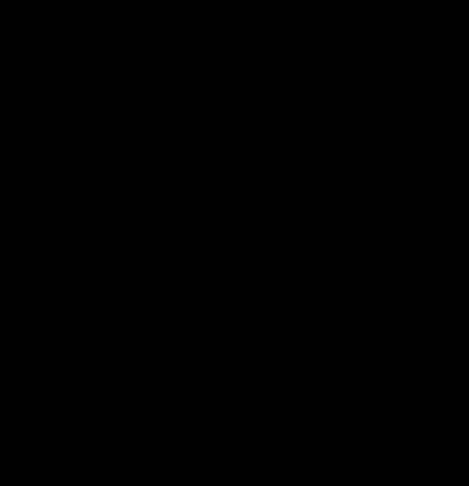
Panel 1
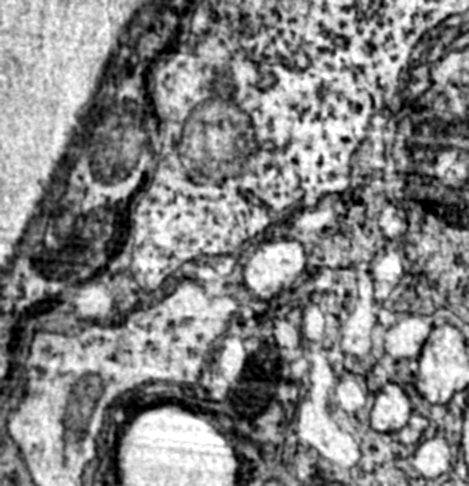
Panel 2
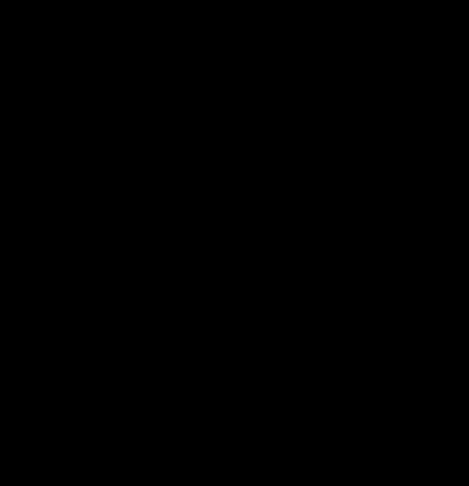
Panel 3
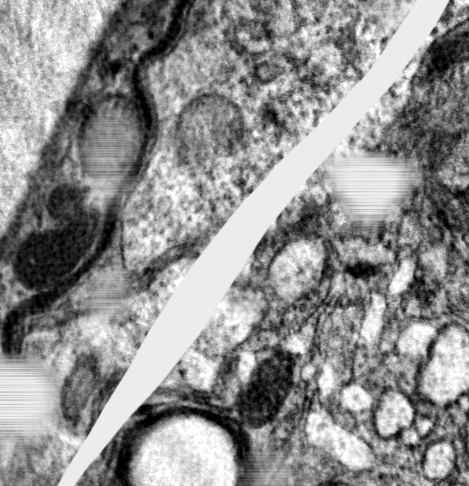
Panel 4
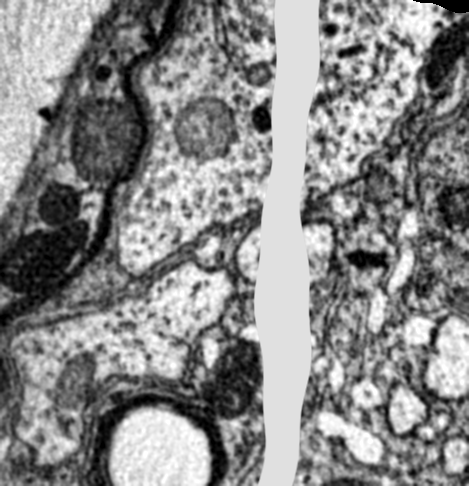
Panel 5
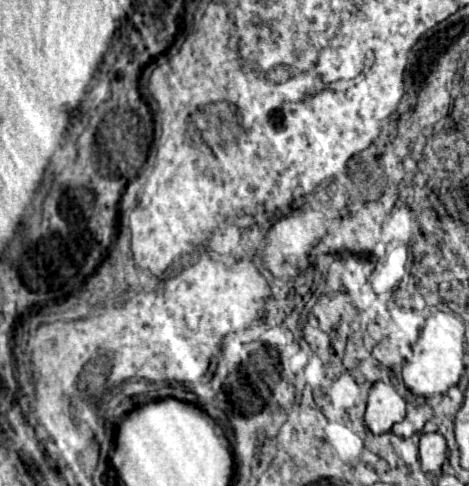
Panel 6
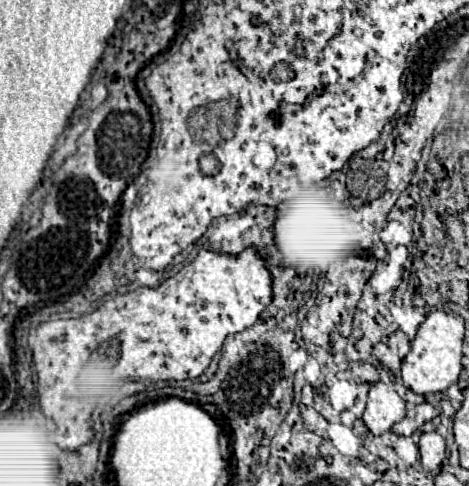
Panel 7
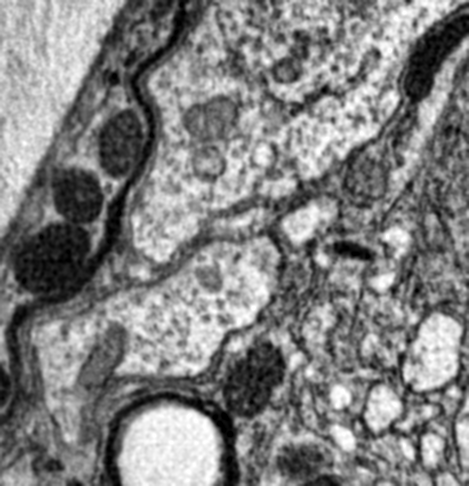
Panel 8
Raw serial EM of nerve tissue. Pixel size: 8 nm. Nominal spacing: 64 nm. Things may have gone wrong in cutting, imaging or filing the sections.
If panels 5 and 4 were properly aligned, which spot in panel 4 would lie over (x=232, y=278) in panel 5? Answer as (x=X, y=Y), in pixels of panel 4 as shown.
(x=272, y=292)

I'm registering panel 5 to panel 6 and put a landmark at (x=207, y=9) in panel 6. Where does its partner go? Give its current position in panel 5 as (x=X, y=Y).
(x=195, y=8)

